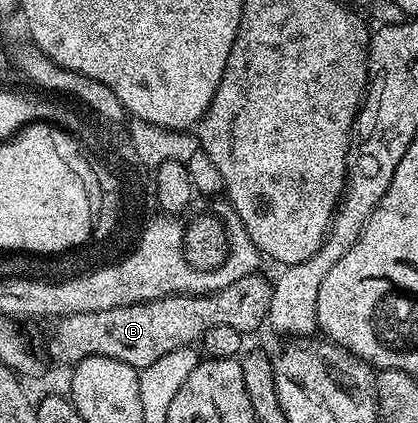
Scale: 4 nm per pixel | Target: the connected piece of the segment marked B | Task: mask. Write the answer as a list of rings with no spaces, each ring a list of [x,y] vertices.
[[[254,273],[247,277],[239,277],[239,281],[227,285],[221,291],[211,291],[207,295],[172,294],[165,299],[150,299],[144,303],[133,303],[129,307],[116,307],[95,313],[62,315],[48,324],[50,327],[45,335],[46,352],[44,351],[44,354],[46,356],[49,354],[57,363],[68,363],[68,365],[74,365],[83,361],[84,358],[98,355],[114,358],[140,369],[150,365],[165,353],[196,344],[201,336],[207,333],[207,329],[215,329],[215,325],[231,325],[231,329],[242,333],[255,330],[260,323],[266,322],[272,292],[272,282],[268,278],[265,280],[261,273]]]

